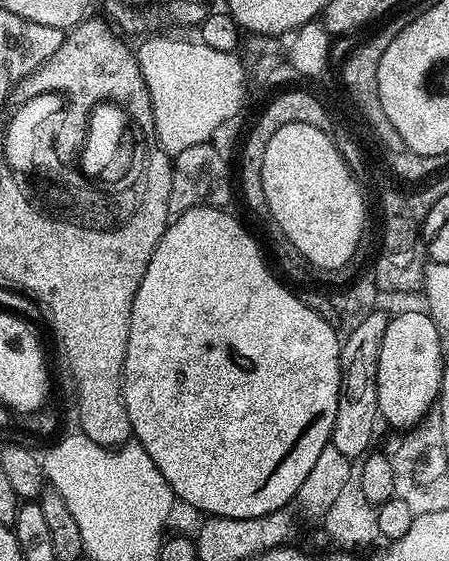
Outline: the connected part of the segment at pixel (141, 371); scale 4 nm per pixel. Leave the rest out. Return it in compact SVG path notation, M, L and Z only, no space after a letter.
M195 208L194 210L186 210L183 214L175 217L169 223L168 229L162 234L162 238L158 242L158 246L154 250L154 254L150 258L150 262L146 266L146 274L142 278L142 282L138 286L138 294L134 298L134 306L132 307L132 317L130 318L130 334L128 335L128 345L126 346L126 358L124 359L124 378L122 387L124 389L124 409L128 415L128 421L132 427L132 436L135 443L141 444L146 450L146 454L150 454L150 458L154 462L154 466L158 466L158 470L162 474L162 478L166 478L166 482L172 488L173 497L177 501L180 500L184 504L189 504L192 508L197 508L200 512L208 512L209 517L225 516L226 518L258 518L265 516L271 512L279 512L289 507L288 503L297 499L297 492L306 480L306 476L318 461L318 456L323 448L330 444L332 431L334 430L334 418L338 414L338 398L340 397L340 350L342 340L335 329L328 325L310 310L310 307L303 304L301 297L295 292L292 293L274 273L268 269L268 264L264 261L264 256L260 253L260 248L256 245L256 240L231 216L231 211L222 208Z

